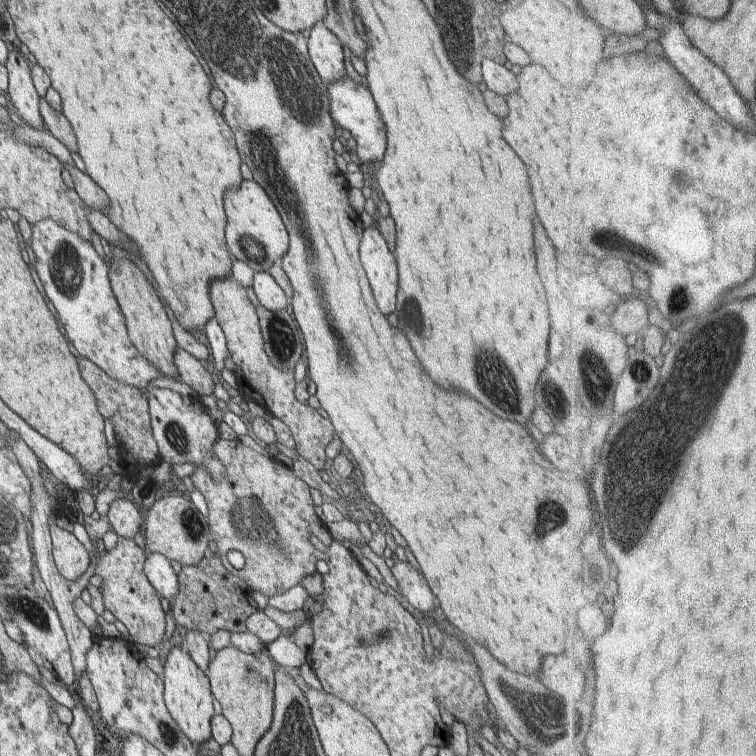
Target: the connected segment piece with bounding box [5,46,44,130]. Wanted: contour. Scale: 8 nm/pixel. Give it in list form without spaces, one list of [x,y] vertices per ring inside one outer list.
[[[18,46],[16,50],[9,50],[7,58],[7,73],[9,87],[6,96],[18,110],[17,114],[35,129],[43,129],[43,118],[39,109],[41,99],[33,83],[31,75],[31,58],[22,56]]]

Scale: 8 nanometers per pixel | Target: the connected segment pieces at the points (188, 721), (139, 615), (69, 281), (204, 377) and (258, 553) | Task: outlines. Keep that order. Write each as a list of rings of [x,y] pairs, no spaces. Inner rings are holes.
[[[184,644],[170,650],[163,667],[163,685],[165,686],[163,697],[168,712],[178,723],[182,732],[196,747],[199,747],[203,742],[211,738],[211,718],[214,716],[211,684],[207,673],[194,662]]]
[[[119,537],[116,548],[106,551],[100,558],[97,554],[97,570],[104,583],[99,588],[105,608],[128,629],[134,644],[143,644],[155,651],[164,642],[164,610],[160,605],[160,596],[144,574],[146,552],[142,550],[141,541]]]
[[[52,219],[31,225],[32,250],[36,256],[36,272],[44,286],[43,294],[80,357],[92,361],[110,378],[125,385],[146,390],[148,382],[160,378],[159,370],[134,346],[129,339],[124,313],[113,293],[108,262],[103,262],[96,250],[80,235],[62,228]]]
[[[180,347],[175,350],[174,364],[177,368],[179,379],[193,388],[195,394],[210,395],[213,392],[216,379],[213,379],[208,369],[189,351]]]
[[[228,428],[220,432],[213,451],[227,468],[225,479],[219,483],[232,486],[230,492],[236,494],[236,504],[226,510],[216,496],[204,496],[212,540],[216,540],[216,552],[220,552],[220,558],[226,558],[234,550],[244,554],[246,564],[240,576],[244,576],[244,584],[252,588],[250,592],[261,592],[268,597],[288,592],[293,586],[300,585],[304,576],[317,572],[318,560],[328,562],[328,555],[310,543],[310,536],[314,534],[326,546],[330,546],[333,538],[314,511],[308,485],[294,475],[292,468],[272,456],[257,452],[248,440],[241,443],[240,436],[232,436]]]

